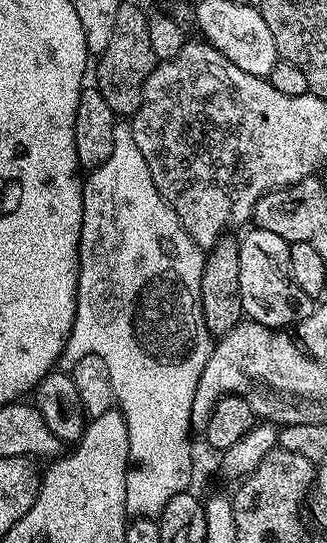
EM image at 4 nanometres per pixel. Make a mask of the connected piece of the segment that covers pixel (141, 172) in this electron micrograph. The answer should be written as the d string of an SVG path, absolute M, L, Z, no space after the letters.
M120 122L113 130L113 150L110 158L87 173L83 181L84 197L82 198L82 234L80 235L80 269L78 270L78 286L76 287L76 313L74 326L70 330L70 338L60 355L58 364L61 369L68 370L77 360L87 356L102 358L106 370L110 370L110 386L112 387L113 401L126 418L130 450L128 451L128 473L126 474L126 510L132 518L156 518L174 498L174 494L185 491L192 480L192 448L188 445L188 434L193 431L191 426L191 407L194 394L198 388L198 380L202 377L202 370L209 361L214 337L206 326L206 318L202 314L202 270L204 269L205 253L186 234L178 214L174 214L172 207L163 200L150 178L150 170L146 166L146 158L142 158L142 150L138 150L138 142L134 142L132 125Z

